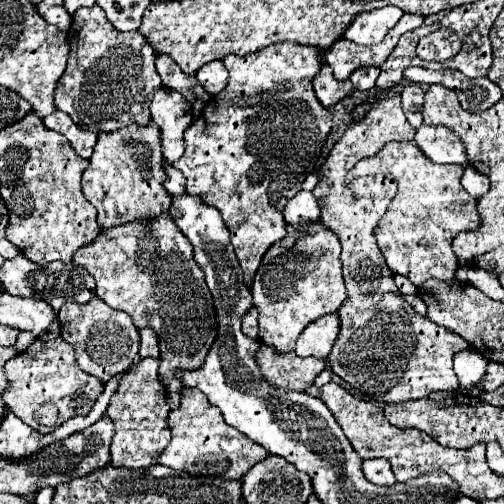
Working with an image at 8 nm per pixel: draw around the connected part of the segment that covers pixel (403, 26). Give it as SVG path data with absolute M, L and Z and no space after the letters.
M402 16L400 22L388 32L380 44L374 46L358 46L344 38L340 38L336 44L330 46L324 60L334 72L336 80L348 80L350 74L358 68L366 66L382 66L386 62L386 56L394 50L400 36L404 32L410 32L420 26L420 16Z

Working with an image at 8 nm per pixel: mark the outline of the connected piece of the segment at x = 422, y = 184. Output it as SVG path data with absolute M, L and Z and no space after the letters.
M414 140L386 144L380 154L360 160L350 172L352 178L378 172L394 174L398 192L374 228L374 236L388 268L394 274L406 276L414 286L430 278L452 280L458 270L458 258L452 250L454 236L480 228L480 216L476 210L478 198L470 196L460 184L464 170L454 164L444 166L432 162L416 146Z

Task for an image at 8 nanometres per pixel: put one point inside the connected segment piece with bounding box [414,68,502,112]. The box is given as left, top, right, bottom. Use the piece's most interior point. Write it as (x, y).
(475, 94)

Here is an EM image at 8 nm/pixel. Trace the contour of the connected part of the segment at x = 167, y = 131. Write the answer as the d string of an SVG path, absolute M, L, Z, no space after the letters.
M162 88L154 94L150 110L152 110L152 120L160 128L162 154L168 162L176 162L184 154L182 134L194 120L188 102L178 92Z

